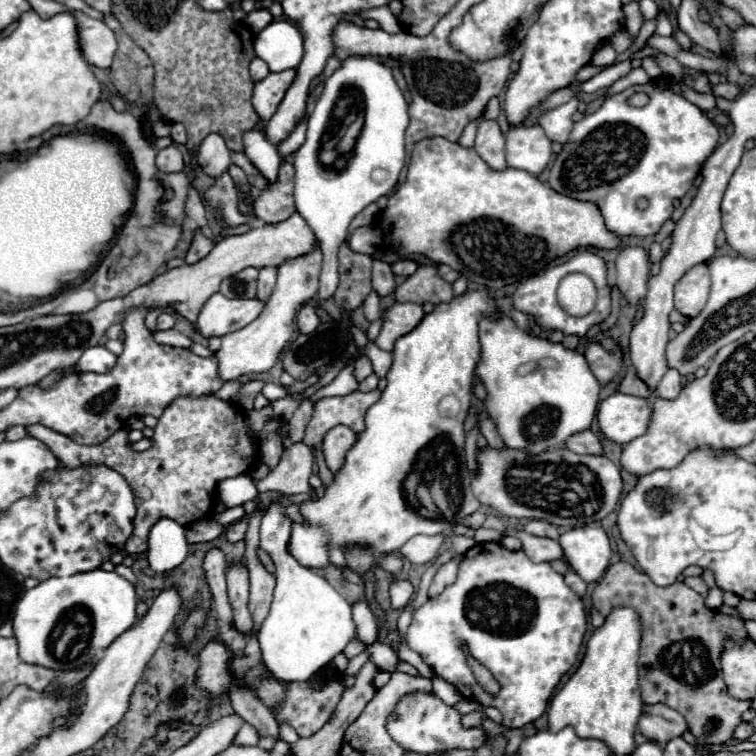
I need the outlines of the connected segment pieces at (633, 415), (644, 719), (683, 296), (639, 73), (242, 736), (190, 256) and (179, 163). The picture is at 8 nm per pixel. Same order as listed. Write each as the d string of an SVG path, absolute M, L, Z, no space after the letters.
M613 393L601 401L597 409L597 423L601 433L619 445L625 445L631 439L643 435L647 431L649 417L649 401L625 393Z
M663 703L643 705L637 727L649 741L659 743L661 747L669 739L679 737L679 735L683 735L683 731L687 731L685 719L675 709L663 705Z
M705 263L691 267L679 283L675 283L675 309L685 317L699 315L707 303L709 283L709 269Z
M643 67L633 68L628 75L617 80L613 85L611 85L606 91L604 97L611 97L617 93L622 92L628 87L635 84L645 84L648 83L651 79L647 75Z
M243 725L239 735L235 737L237 745L257 745L257 741L259 741L259 733L253 725Z
M201 229L195 231L193 235L193 241L191 241L191 247L187 251L187 257L185 257L185 263L197 263L201 257L205 257L211 249L215 247L215 241L213 239L207 239Z
M169 145L165 149L161 149L157 153L157 167L163 173L173 173L173 171L181 171L183 169L183 157L181 151L175 145Z

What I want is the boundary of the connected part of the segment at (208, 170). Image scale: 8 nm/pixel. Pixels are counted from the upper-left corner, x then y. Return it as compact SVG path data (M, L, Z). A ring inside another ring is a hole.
M211 133L203 139L197 151L197 159L199 159L199 167L209 177L219 177L231 165L229 149L219 133Z

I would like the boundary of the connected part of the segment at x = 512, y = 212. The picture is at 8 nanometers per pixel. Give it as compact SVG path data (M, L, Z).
M443 137L421 139L419 143L415 143L407 169L407 179L389 197L381 219L389 219L391 245L399 257L407 257L411 253L425 255L435 265L445 263L457 273L461 273L465 279L491 291L521 283L523 279L541 273L549 261L569 253L571 249L613 249L621 243L617 235L607 231L603 217L593 203L559 195L547 183L541 183L527 171L511 167L495 171L487 167L487 163L483 163L483 159L479 159L473 149L461 147L459 143L451 143Z

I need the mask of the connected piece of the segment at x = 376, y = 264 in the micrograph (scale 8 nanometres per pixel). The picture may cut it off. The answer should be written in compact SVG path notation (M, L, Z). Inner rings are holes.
M373 261L373 291L379 297L391 295L395 289L395 277L391 273L391 267L383 261Z

